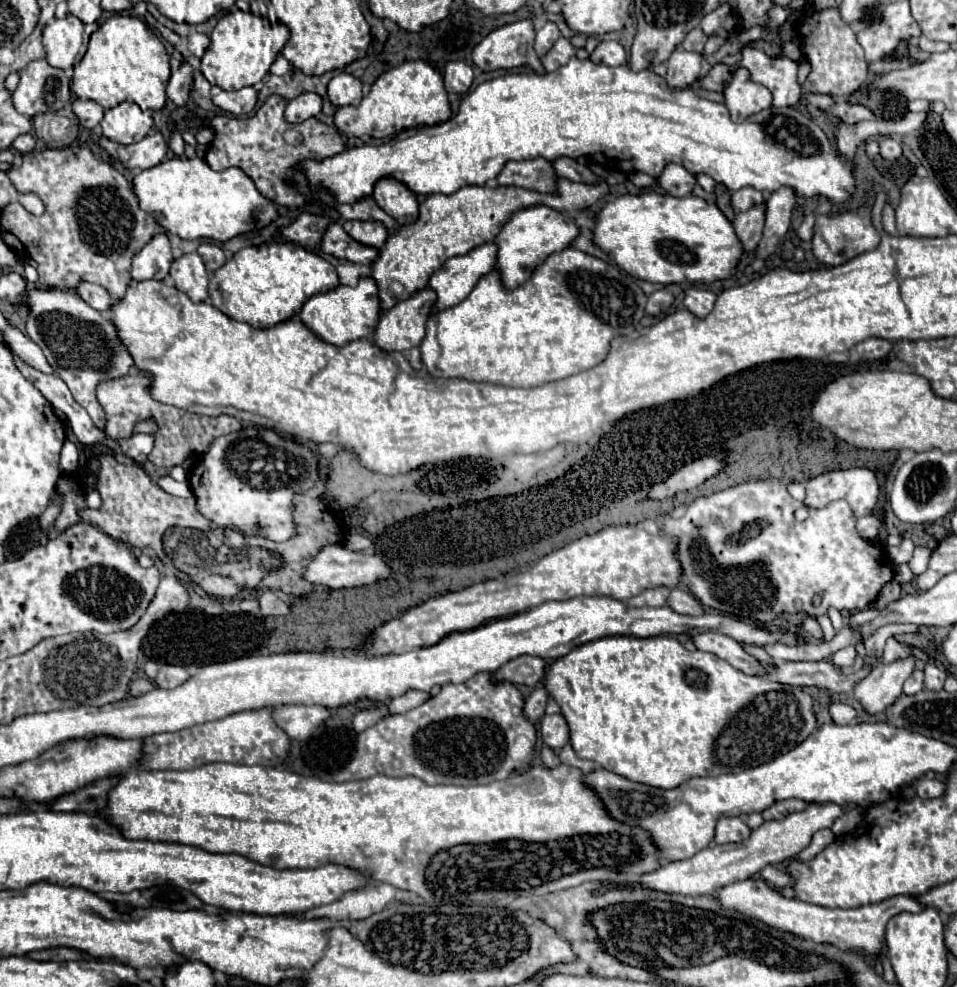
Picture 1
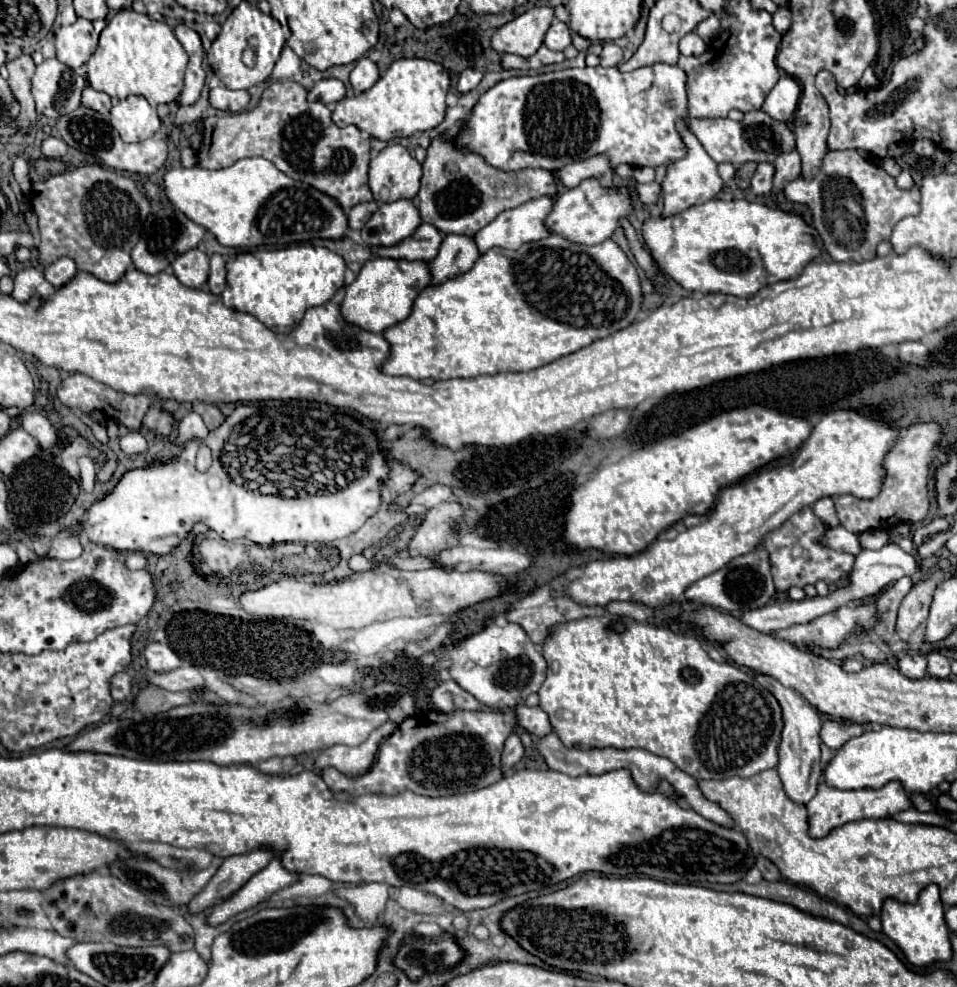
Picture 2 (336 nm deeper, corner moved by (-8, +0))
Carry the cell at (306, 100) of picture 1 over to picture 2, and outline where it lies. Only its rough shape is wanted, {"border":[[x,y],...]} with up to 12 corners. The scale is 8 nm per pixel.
{"border":[[327,78],[317,82],[309,102],[339,102],[345,96],[341,80]]}

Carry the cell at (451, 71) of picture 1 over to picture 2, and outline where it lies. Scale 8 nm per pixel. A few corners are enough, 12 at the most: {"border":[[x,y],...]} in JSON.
{"border":[[467,68],[459,74],[457,90],[471,92],[483,78],[481,70]]}

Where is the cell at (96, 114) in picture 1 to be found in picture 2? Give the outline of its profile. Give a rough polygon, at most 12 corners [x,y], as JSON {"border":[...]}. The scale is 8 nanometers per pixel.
{"border":[[85,86],[81,104],[109,114],[111,98]]}

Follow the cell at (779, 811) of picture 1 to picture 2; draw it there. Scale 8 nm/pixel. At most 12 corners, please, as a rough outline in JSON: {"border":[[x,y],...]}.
{"border":[[755,672],[783,708],[785,794],[807,804],[823,774],[821,718],[793,688]]}

